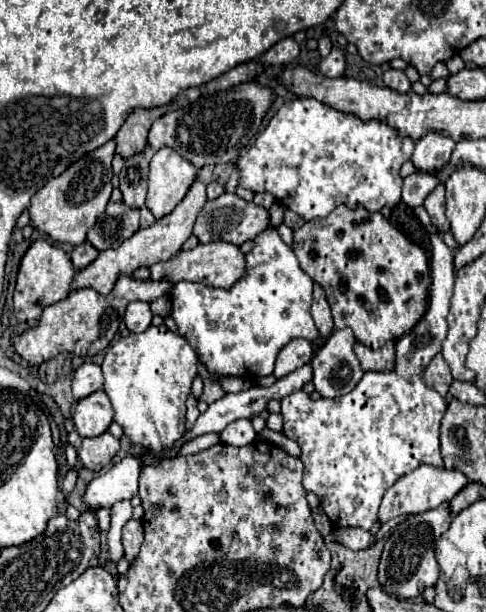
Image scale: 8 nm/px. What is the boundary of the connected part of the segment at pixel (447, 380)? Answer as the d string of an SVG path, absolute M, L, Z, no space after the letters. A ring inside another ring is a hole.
M437 353L437 355L433 357L433 361L429 363L429 367L427 367L425 373L423 373L423 379L425 379L425 383L427 383L429 387L433 387L437 393L447 395L453 377L451 377L451 369L449 369L449 365L445 363L445 359L443 359L441 353Z

